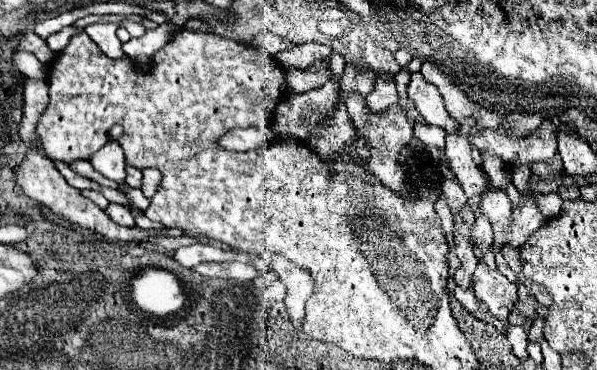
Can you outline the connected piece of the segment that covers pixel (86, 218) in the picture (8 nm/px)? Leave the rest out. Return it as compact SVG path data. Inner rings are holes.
M26 148L26 158L22 160L22 164L18 166L16 172L16 184L22 188L22 192L32 198L34 202L42 204L46 210L50 210L52 214L56 214L62 220L68 220L72 224L78 224L82 228L94 230L102 236L106 236L110 242L124 242L124 244L138 244L144 242L148 238L148 230L142 230L138 226L134 228L124 228L114 224L104 210L100 210L96 204L92 204L88 198L84 198L76 188L68 186L68 182L62 178L62 174L56 170L54 162L50 158L46 158L46 152L40 148Z

